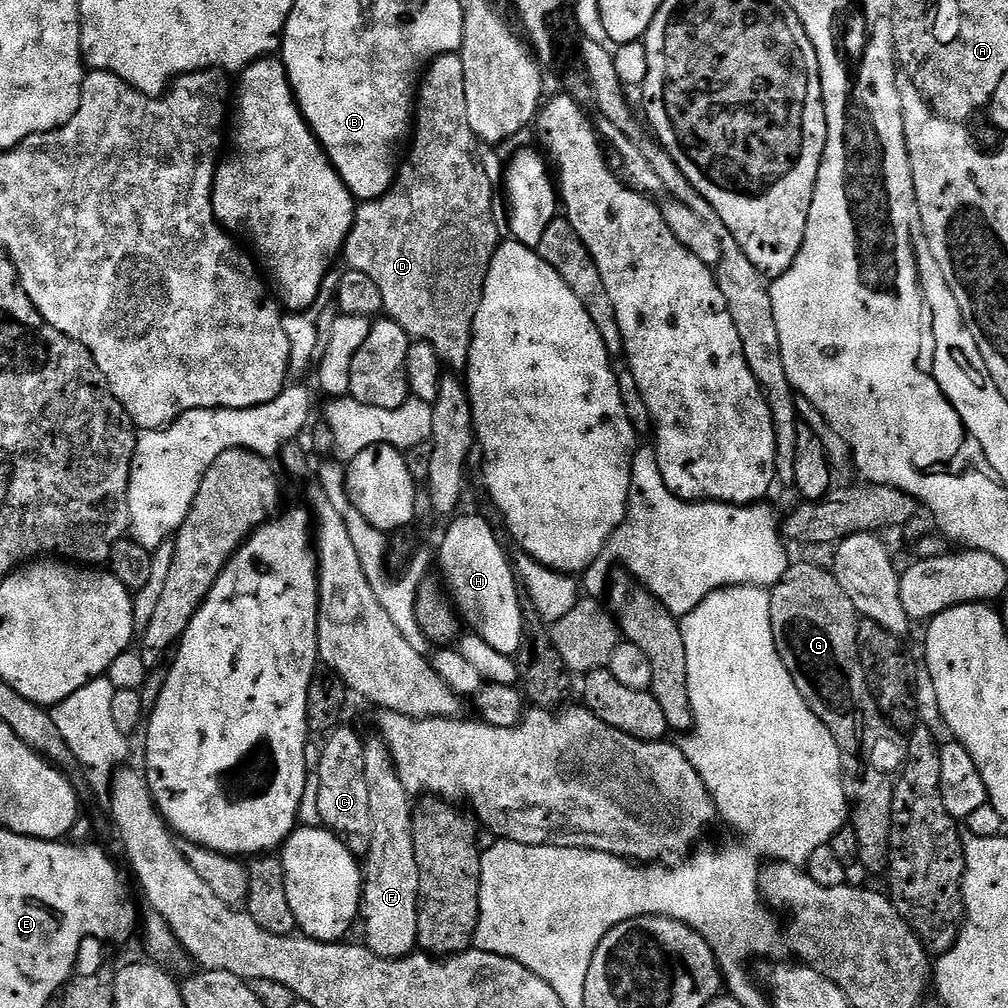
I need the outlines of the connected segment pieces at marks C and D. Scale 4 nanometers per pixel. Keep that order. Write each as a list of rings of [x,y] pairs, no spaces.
[[[341,726],[327,737],[324,749],[320,752],[321,793],[319,809],[323,827],[335,832],[343,840],[352,855],[367,857],[372,841],[370,826],[370,790],[366,790],[366,758],[364,757],[363,735],[359,736],[352,728]]]
[[[459,54],[440,56],[428,65],[418,85],[418,95],[415,97],[414,104],[412,149],[410,149],[410,144],[406,152],[406,159],[399,165],[396,181],[392,183],[392,189],[385,196],[379,196],[377,200],[361,203],[357,207],[354,226],[344,243],[342,260],[345,260],[343,263],[349,269],[366,274],[378,286],[379,293],[382,294],[382,306],[384,308],[382,312],[387,319],[398,322],[398,326],[402,326],[402,330],[406,330],[406,334],[413,341],[421,340],[430,346],[434,346],[434,350],[440,356],[441,361],[447,367],[448,364],[452,367],[449,369],[464,370],[467,369],[468,359],[470,358],[474,318],[478,314],[478,306],[482,306],[482,294],[486,286],[486,278],[490,274],[490,262],[502,243],[502,237],[500,237],[500,224],[496,221],[496,204],[492,201],[496,196],[495,190],[492,189],[495,188],[494,182],[486,174],[486,166],[482,166],[478,141],[474,130],[470,130],[470,117],[466,106],[466,74],[462,74],[462,58]]]

